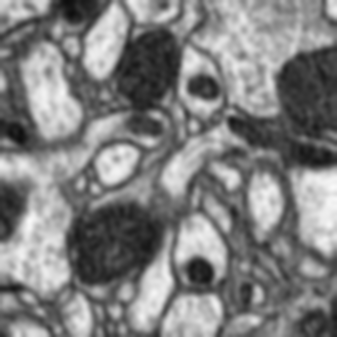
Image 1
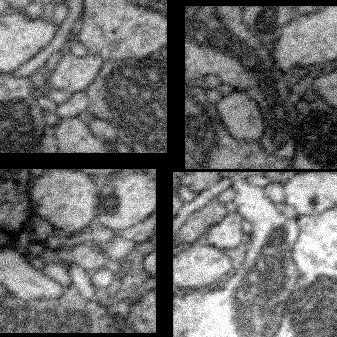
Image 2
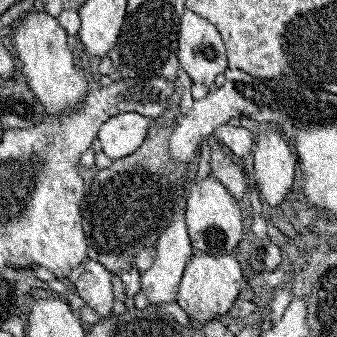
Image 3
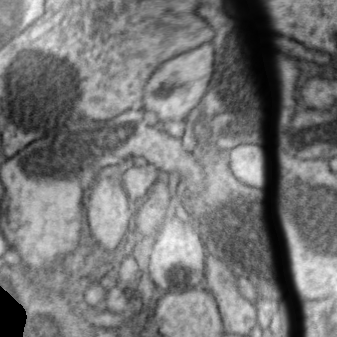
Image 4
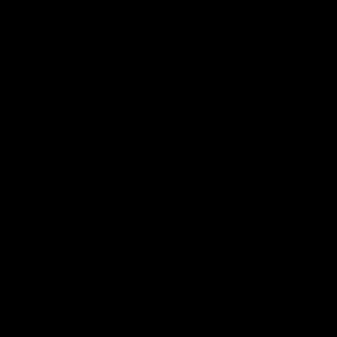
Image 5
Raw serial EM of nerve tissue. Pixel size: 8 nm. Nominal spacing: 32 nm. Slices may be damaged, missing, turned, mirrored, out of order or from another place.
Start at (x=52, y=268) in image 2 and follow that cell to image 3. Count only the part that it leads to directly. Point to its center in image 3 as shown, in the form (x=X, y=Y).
(x=282, y=300)

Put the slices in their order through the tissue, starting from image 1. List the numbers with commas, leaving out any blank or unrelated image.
1, 3, 4, 2

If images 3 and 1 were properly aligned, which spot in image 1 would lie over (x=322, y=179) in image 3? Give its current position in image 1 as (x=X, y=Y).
(x=311, y=223)

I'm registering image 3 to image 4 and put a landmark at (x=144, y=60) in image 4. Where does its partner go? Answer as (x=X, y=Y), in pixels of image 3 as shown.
(x=225, y=21)

